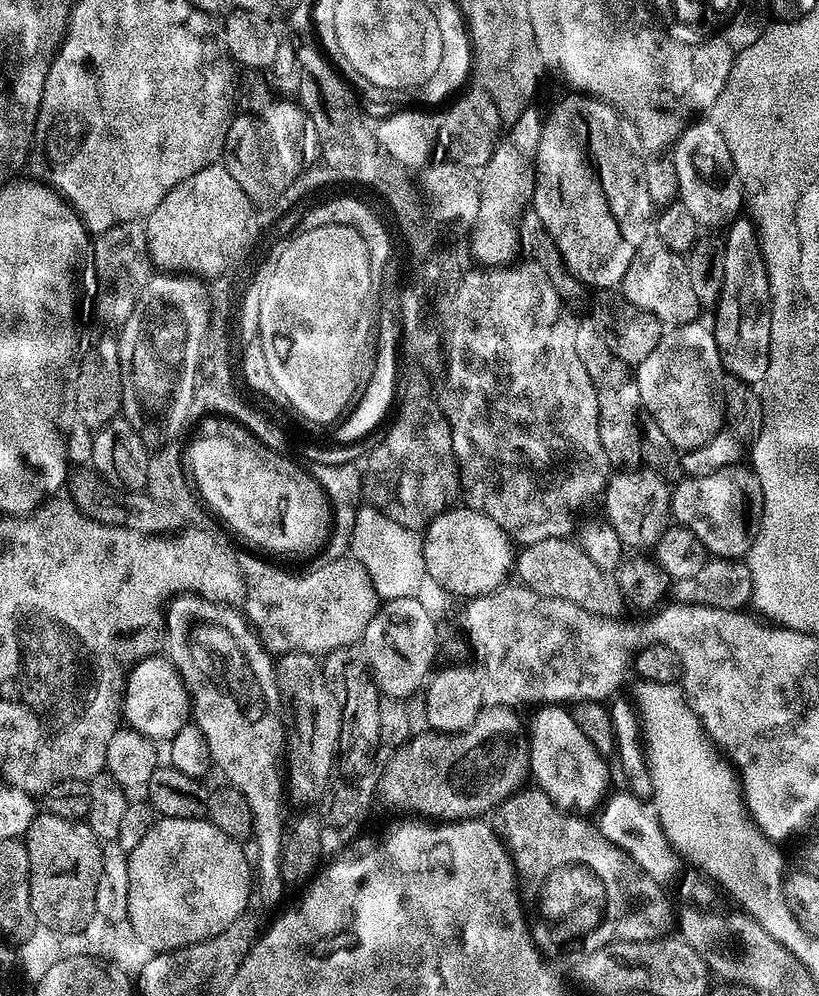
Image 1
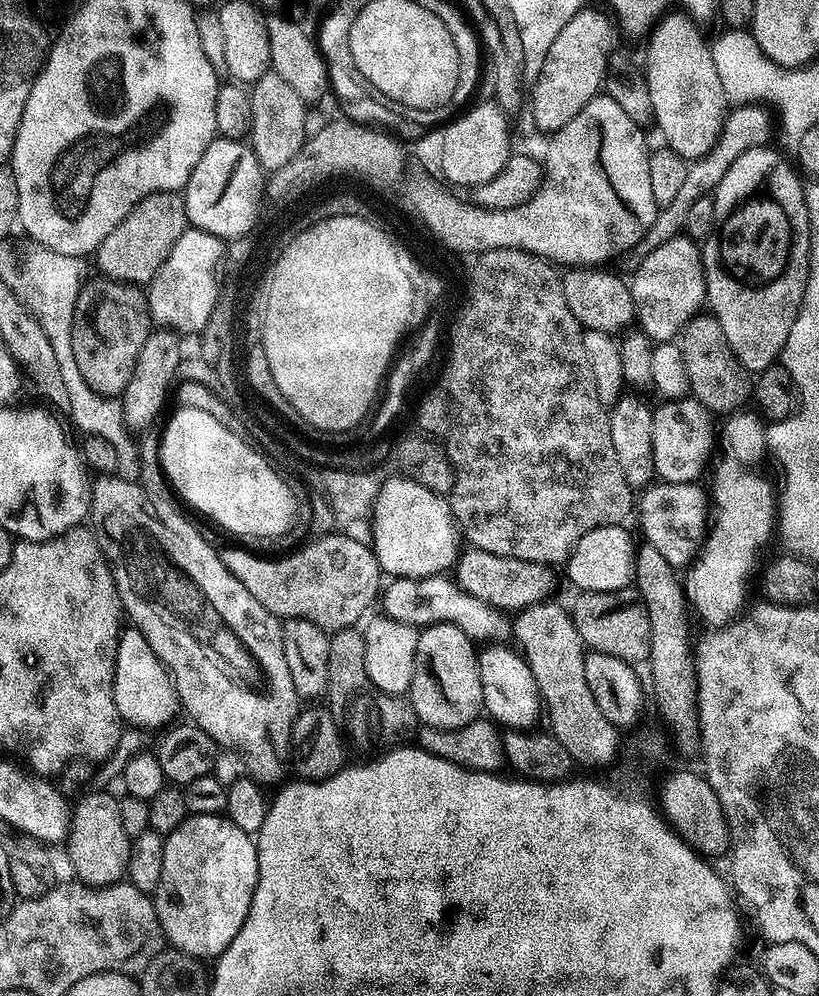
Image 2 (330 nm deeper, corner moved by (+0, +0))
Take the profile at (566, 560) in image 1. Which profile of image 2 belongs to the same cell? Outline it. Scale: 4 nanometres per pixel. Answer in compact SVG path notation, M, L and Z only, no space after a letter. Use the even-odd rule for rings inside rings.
M477 548L465 549L458 557L452 574L457 587L479 601L503 612L517 612L547 597L549 569L522 559L503 558Z

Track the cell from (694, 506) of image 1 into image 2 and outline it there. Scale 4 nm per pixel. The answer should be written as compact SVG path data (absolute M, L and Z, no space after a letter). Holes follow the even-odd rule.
M653 482L647 485L647 487L645 487L638 496L638 516L640 512L640 528L642 531L644 531L643 539L646 541L647 544L658 550L658 553L662 554L663 558L666 558L666 561L672 564L672 567L674 567L674 569L676 570L683 569L685 565L689 563L689 560L695 555L697 546L701 541L706 526L706 523L704 524L704 518L706 516L706 512L704 510L704 496L706 500L706 494L705 491L703 494L703 492L698 487L700 486L694 482L690 484L666 484L663 482Z

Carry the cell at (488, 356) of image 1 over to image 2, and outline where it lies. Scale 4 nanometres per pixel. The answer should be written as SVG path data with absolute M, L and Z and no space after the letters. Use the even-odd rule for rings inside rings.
M520 248L514 252L493 252L481 261L481 267L477 269L472 303L468 305L468 312L464 313L464 318L456 327L449 380L453 396L456 396L456 405L459 407L459 420L462 422L454 431L454 438L446 444L448 460L456 475L450 493L450 503L459 535L478 550L545 566L563 565L578 538L582 538L582 534L590 534L590 530L598 526L623 525L624 519L634 512L634 490L626 482L622 466L618 466L618 454L614 454L614 441L610 438L609 409L604 408L602 402L598 402L598 389L594 386L594 373L590 370L590 357L586 354L586 330L580 325L578 318L574 318L570 306L566 306L561 273L556 273L551 266L553 267L547 259L524 252Z

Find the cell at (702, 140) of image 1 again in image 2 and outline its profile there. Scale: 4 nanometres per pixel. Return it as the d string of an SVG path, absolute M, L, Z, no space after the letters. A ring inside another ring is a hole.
M675 11L661 15L652 24L646 36L648 53L642 56L642 67L646 82L650 86L654 124L660 127L660 132L664 135L663 143L676 151L681 158L691 162L710 154L714 142L718 142L718 134L724 125L724 117L729 111L730 101L722 90L722 78L718 78L718 69L714 67L712 48L700 33L701 25L683 11Z

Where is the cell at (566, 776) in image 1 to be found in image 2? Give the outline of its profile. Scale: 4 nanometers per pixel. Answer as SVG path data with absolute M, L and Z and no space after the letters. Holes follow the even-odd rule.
M492 642L481 647L478 652L478 666L482 678L482 694L484 695L484 708L487 715L499 725L504 725L510 730L528 730L533 727L536 719L541 719L542 705L540 702L540 691L534 682L534 674L530 674L530 666L524 661L523 655L515 647L507 648L504 642Z

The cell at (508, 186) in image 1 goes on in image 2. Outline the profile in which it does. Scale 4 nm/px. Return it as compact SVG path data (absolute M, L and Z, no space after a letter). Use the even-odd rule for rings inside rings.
M591 6L581 8L574 18L570 18L570 22L566 22L566 26L562 26L558 38L554 38L554 43L550 45L543 70L534 82L536 89L530 92L530 115L535 127L541 128L545 134L557 132L566 126L566 122L570 122L570 118L574 118L582 106L601 95L608 55L617 43L616 32L608 21L609 13L604 12Z

